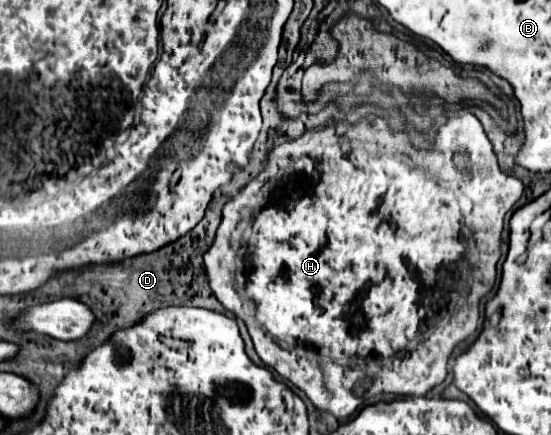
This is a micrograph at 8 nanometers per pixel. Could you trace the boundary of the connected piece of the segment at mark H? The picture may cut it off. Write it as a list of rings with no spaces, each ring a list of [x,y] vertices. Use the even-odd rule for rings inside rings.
[[[473,114],[449,118],[445,130],[441,126],[431,150],[414,148],[405,133],[393,133],[387,128],[387,122],[383,118],[373,118],[373,122],[363,120],[357,126],[337,124],[335,128],[317,128],[313,132],[307,132],[299,140],[289,140],[281,146],[275,146],[269,152],[269,162],[263,166],[259,176],[253,178],[229,204],[225,204],[223,222],[217,229],[209,252],[203,255],[205,270],[209,274],[211,288],[217,300],[226,310],[235,312],[245,322],[259,358],[283,378],[291,380],[299,390],[303,390],[317,410],[331,412],[337,418],[349,418],[359,406],[367,404],[365,400],[377,394],[425,396],[433,386],[445,380],[447,360],[453,348],[477,329],[480,318],[479,300],[493,288],[496,279],[496,266],[501,256],[503,218],[521,198],[521,194],[521,180],[501,172],[493,146],[481,122]],[[329,360],[343,366],[341,374],[323,374],[319,362]]]

